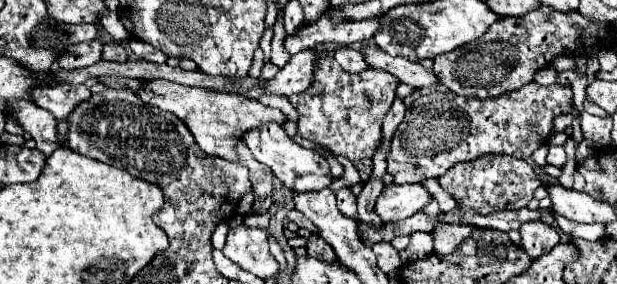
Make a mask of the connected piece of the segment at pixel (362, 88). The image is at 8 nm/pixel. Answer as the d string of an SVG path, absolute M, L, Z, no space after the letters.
M332 54L324 56L316 64L314 84L288 100L298 110L298 134L306 140L330 148L336 156L346 156L350 162L372 158L382 138L382 120L394 102L396 86L400 84L388 72L366 68L360 74L344 72Z

